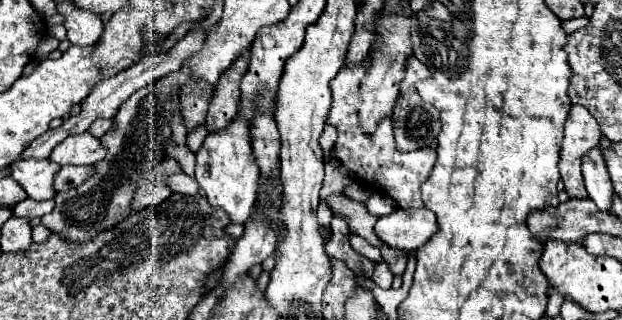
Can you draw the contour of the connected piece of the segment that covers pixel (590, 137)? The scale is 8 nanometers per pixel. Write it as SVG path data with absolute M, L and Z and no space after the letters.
M574 104L564 122L564 140L560 148L560 174L566 184L566 192L570 198L586 198L586 188L582 180L582 158L586 152L600 144L602 132L596 118L584 108Z

